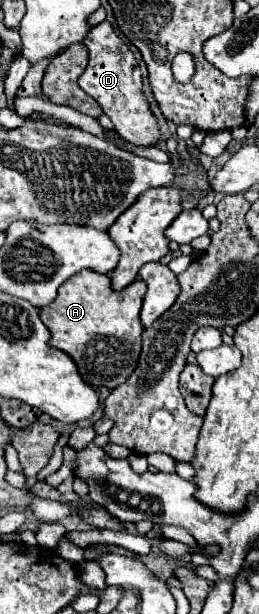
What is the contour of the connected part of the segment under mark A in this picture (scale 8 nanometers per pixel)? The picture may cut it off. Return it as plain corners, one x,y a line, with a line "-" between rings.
81,270
73,274
59,290
57,298
39,310
43,324
49,328
49,344
63,350
73,358
81,378
95,390
121,386
137,366
141,352
143,324
139,310
147,284
143,280
131,282
121,292
111,288
109,276
93,270

